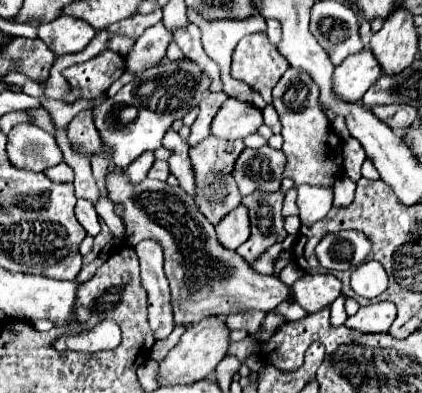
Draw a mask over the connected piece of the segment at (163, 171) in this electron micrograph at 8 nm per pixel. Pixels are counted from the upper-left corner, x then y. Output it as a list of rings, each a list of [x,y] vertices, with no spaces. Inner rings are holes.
[[[155,160],[153,168],[149,170],[149,178],[155,178],[155,180],[167,180],[169,176],[169,166],[165,160]]]

